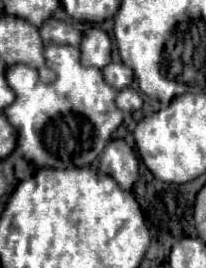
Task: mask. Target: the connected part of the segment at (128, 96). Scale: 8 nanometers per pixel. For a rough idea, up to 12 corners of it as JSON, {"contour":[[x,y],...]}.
{"contour":[[133,87],[119,91],[117,107],[139,109],[143,105]]}

